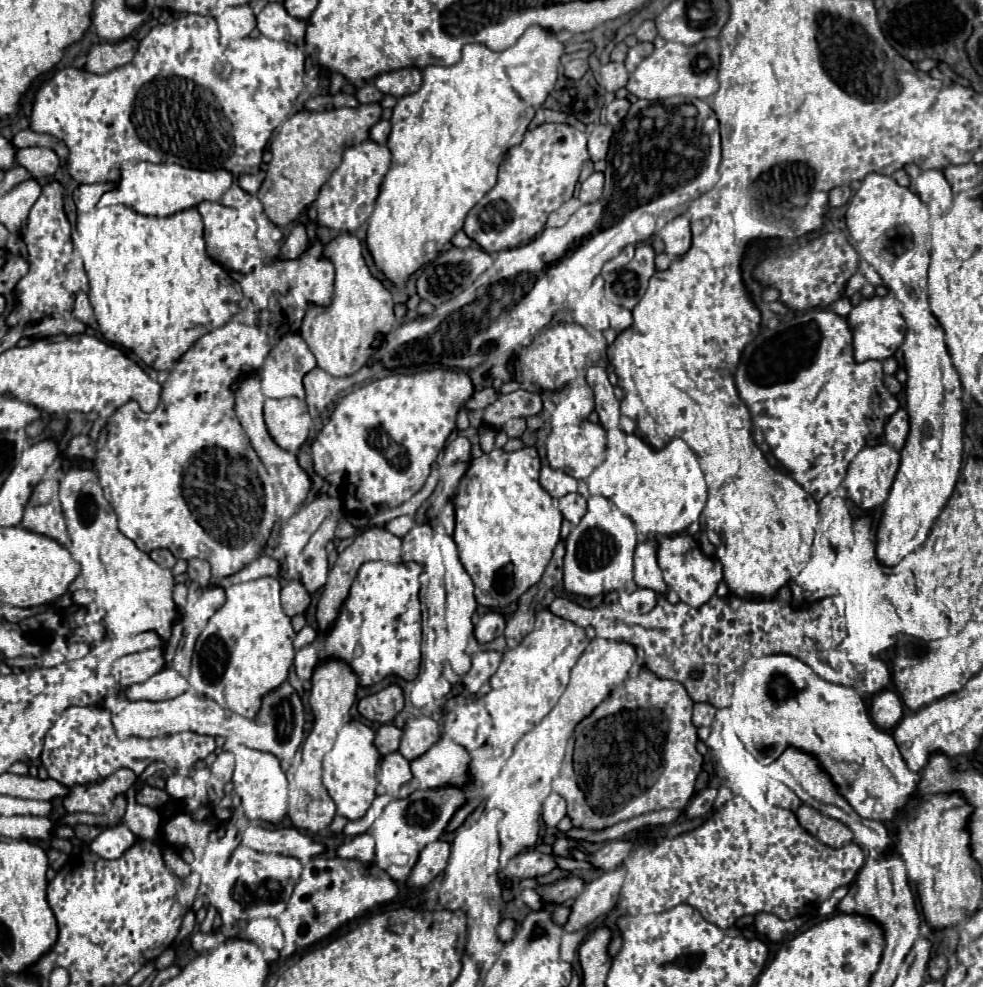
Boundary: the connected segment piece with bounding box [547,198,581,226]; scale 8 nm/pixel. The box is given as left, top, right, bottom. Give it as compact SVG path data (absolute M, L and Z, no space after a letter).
M571 198L569 202L565 202L561 208L557 208L555 212L549 214L549 220L547 220L547 226L563 226L575 212L577 208L581 206L581 202L577 198Z

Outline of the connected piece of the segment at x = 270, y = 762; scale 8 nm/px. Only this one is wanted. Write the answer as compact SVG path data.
M243 748L235 752L235 772L233 772L235 792L239 792L241 806L247 818L281 822L287 814L287 778L279 766L279 760L273 754Z

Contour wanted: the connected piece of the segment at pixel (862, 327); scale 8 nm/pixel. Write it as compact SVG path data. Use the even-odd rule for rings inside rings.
M871 296L863 298L847 316L847 322L853 330L853 348L855 348L855 360L885 360L895 354L895 350L901 346L905 332L907 332L907 320L903 316L901 304L895 300L895 296Z

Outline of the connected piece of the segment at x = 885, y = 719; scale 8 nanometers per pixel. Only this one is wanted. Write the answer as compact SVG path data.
M883 690L875 694L869 708L873 722L885 732L891 732L897 726L897 722L903 718L903 712L903 702L893 690Z

